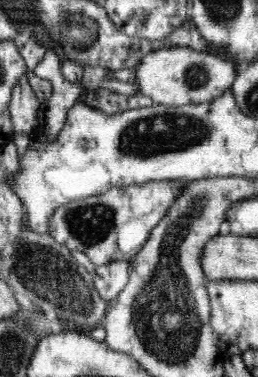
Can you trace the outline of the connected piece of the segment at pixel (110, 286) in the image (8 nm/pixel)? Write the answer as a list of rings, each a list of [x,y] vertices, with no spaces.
[[[71,250],[71,252],[76,261],[94,278],[94,285],[98,294],[106,300],[106,303],[111,305],[115,297],[128,283],[131,269],[130,263],[118,260],[109,264],[98,265],[81,251]]]

